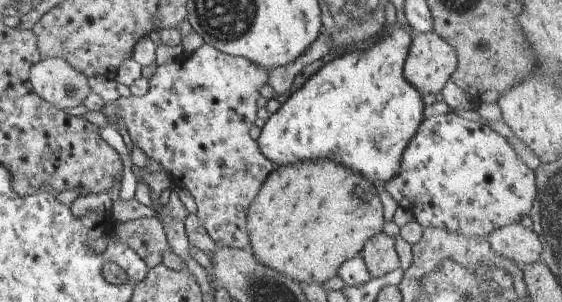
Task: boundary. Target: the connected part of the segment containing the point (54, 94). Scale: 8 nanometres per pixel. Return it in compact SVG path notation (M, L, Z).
M62 58L31 65L29 80L38 97L61 110L78 107L92 92L89 77Z

